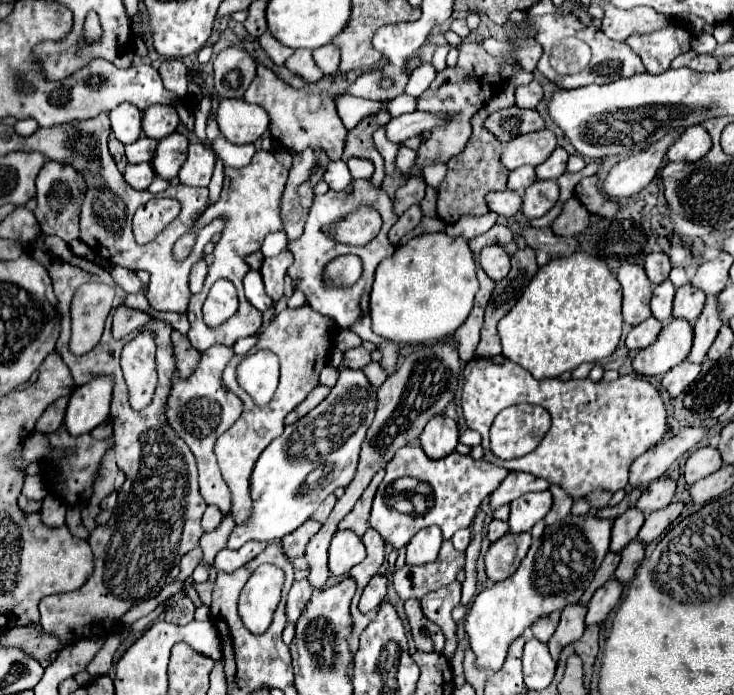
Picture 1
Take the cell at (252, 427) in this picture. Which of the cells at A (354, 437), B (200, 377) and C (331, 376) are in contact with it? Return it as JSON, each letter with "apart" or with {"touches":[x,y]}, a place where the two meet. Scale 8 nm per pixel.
{"A":{"touches":[251,475]},"B":{"touches":[226,430]},"C":{"touches":[320,372]}}

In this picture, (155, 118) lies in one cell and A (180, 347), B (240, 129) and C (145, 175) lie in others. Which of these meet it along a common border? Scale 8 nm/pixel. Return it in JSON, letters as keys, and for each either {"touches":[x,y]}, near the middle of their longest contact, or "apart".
{"A":"apart","B":"apart","C":"apart"}

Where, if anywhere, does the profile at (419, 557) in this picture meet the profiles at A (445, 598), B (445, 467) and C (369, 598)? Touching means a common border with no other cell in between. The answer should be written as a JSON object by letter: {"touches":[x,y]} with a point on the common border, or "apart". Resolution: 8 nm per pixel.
{"A":"apart","B":{"touches":[424,528]},"C":"apart"}

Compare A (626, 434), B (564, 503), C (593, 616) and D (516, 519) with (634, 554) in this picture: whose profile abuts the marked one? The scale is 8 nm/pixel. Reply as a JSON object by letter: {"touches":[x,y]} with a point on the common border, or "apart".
{"A":"apart","B":"apart","C":{"touches":[619,581]},"D":"apart"}

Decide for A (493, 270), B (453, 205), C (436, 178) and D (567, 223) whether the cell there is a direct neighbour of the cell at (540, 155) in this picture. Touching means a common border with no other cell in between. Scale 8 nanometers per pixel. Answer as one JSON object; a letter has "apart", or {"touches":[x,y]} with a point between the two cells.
{"A":"apart","B":{"touches":[501,161]},"C":"apart","D":"apart"}

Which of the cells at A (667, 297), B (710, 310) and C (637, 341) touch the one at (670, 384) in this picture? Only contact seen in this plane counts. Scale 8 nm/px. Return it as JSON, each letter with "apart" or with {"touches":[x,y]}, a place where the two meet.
{"A":"apart","B":{"touches":[693,362]},"C":"apart"}

